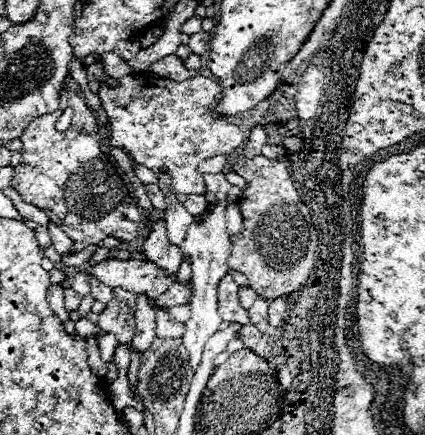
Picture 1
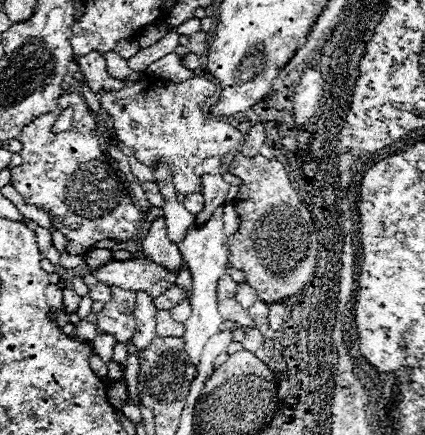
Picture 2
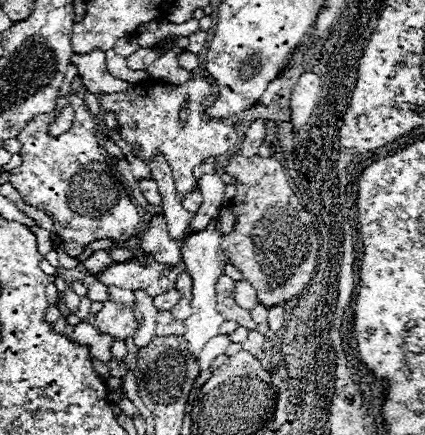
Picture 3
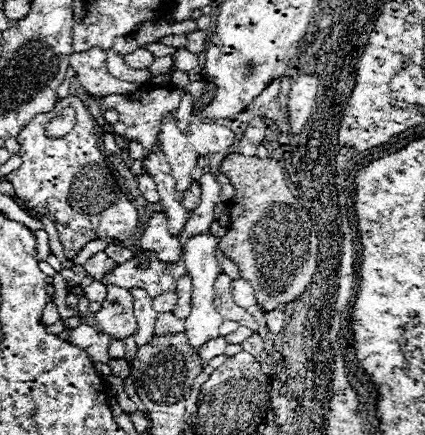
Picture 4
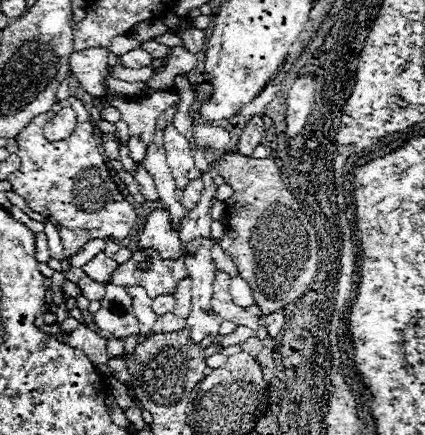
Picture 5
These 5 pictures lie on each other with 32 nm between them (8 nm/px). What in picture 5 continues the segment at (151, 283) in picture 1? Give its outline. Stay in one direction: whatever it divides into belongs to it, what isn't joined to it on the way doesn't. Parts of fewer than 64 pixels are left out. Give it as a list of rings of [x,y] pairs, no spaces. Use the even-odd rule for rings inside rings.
[[[136,250],[130,260],[120,264],[110,282],[118,286],[142,286],[148,290],[150,298],[176,292],[180,278],[186,278],[188,270],[184,258],[162,260],[156,250]]]

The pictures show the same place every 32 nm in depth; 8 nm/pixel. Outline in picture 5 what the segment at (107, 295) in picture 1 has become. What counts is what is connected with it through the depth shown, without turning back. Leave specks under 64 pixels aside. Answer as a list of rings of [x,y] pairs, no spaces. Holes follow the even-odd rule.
[[[88,276],[86,278],[82,278],[80,282],[78,282],[78,286],[80,286],[80,290],[82,290],[82,294],[88,298],[88,300],[102,300],[102,296],[106,294],[106,290],[104,290],[104,284],[98,284],[96,280],[90,280]]]

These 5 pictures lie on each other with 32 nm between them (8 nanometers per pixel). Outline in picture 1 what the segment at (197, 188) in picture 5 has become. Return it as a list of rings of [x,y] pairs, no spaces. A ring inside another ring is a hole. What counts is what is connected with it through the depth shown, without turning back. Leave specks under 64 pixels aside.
[[[190,194],[184,202],[184,208],[192,214],[192,216],[200,216],[206,210],[206,198],[202,194]]]

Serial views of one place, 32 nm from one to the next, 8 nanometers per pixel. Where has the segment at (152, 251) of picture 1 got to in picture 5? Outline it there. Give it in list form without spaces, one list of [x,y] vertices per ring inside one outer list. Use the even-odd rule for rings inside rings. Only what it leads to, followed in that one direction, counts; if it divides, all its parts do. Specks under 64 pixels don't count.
[[[166,210],[150,212],[140,234],[140,248],[154,248],[164,256],[164,260],[178,260],[178,256],[182,256],[178,232],[172,232],[170,216]]]

